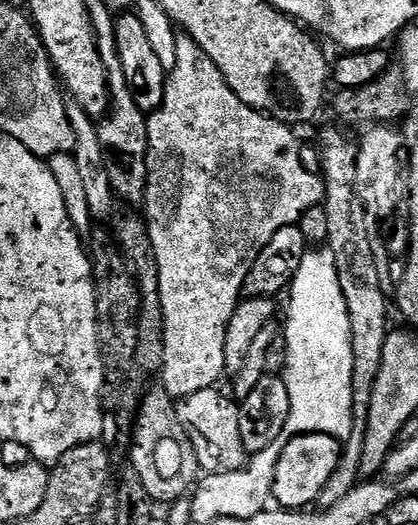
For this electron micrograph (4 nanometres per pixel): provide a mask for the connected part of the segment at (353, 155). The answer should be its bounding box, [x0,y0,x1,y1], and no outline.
[318,129,390,509]

